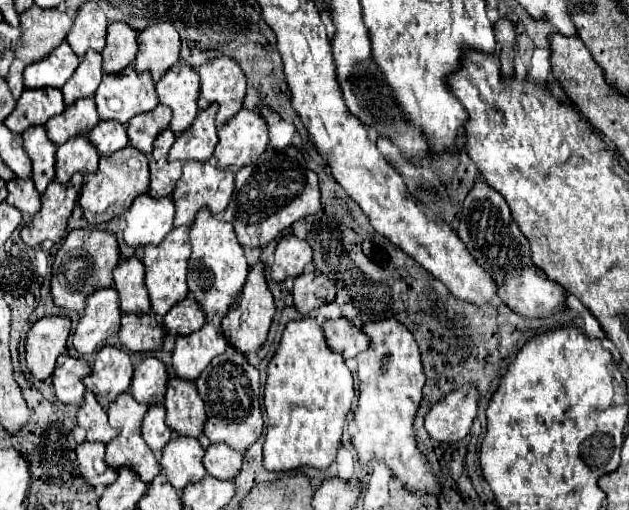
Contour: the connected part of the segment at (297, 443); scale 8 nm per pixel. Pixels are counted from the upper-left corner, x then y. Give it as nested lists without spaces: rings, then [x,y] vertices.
[[[313,317],[291,321],[279,349],[267,367],[265,411],[269,417],[263,443],[267,471],[293,471],[299,467],[327,469],[337,455],[345,415],[353,401],[353,377],[345,359],[325,345],[321,327]]]

